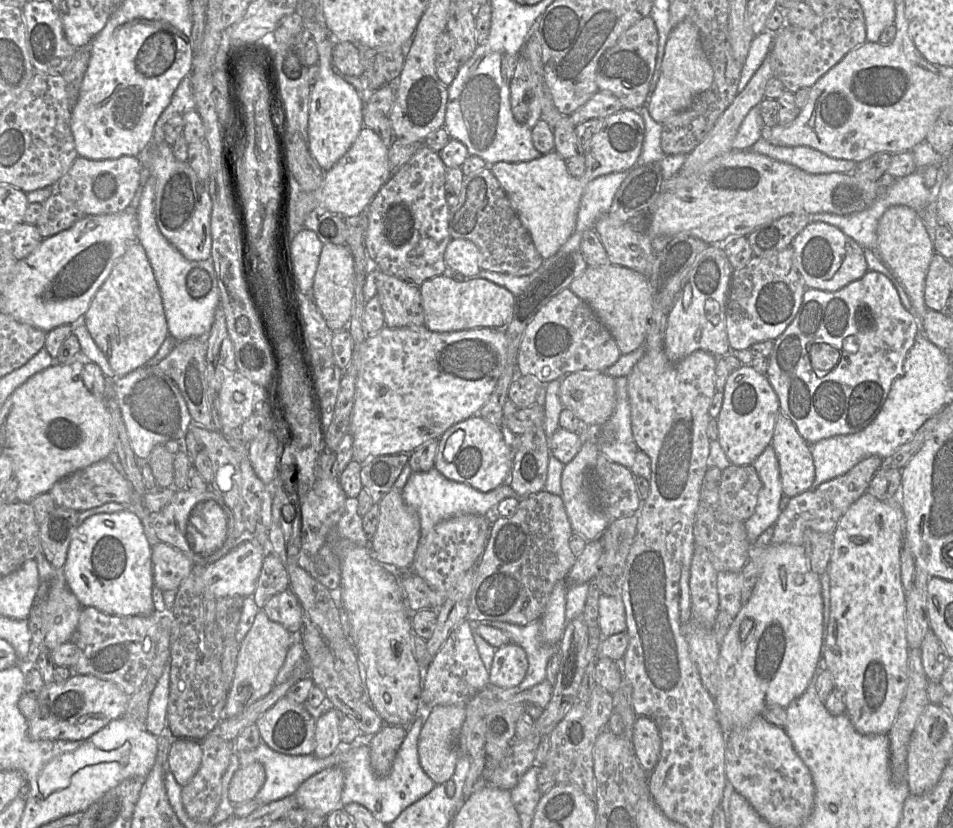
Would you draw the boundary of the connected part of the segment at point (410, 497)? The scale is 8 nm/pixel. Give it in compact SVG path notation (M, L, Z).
M433 467L427 472L412 471L402 489L402 497L405 503L419 515L420 539L422 539L443 520L460 514L490 515L499 502L505 498L517 497L517 494L508 484L503 484L489 492L481 492L468 484L447 479Z

